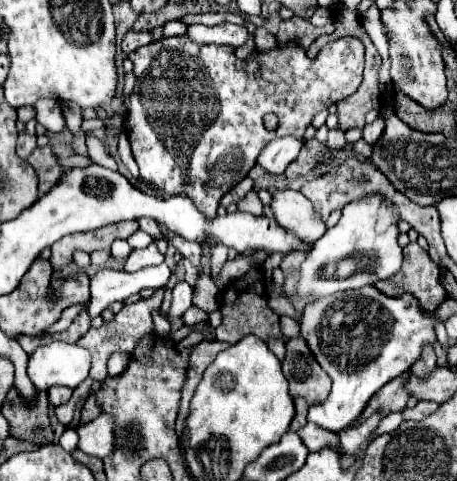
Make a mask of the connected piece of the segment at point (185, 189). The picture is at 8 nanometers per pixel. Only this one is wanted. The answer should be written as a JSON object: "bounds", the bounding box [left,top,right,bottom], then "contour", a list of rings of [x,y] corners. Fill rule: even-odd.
{"bounds":[123,35,363,217],"contour":[[[181,35],[129,53],[135,87],[129,95],[129,111],[123,127],[141,179],[169,195],[187,195],[205,217],[215,217],[221,197],[247,177],[265,145],[287,135],[301,139],[315,113],[357,91],[363,73],[363,51],[359,39],[343,37],[325,45],[315,59],[309,59],[303,47],[289,45],[265,53],[257,51],[251,59],[241,61],[229,45],[195,45],[189,37]],[[267,113],[275,113],[279,119],[275,131],[267,131],[263,125]]]}

